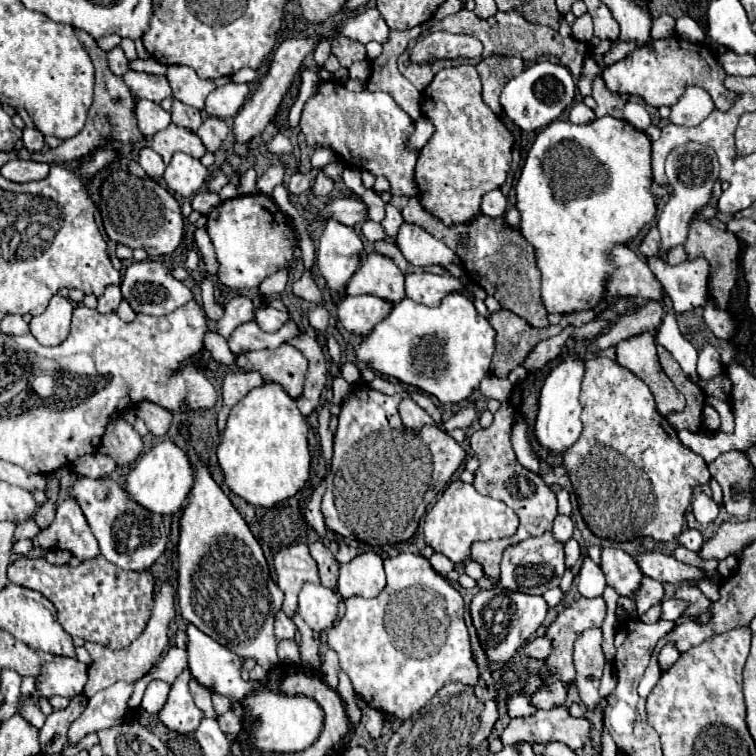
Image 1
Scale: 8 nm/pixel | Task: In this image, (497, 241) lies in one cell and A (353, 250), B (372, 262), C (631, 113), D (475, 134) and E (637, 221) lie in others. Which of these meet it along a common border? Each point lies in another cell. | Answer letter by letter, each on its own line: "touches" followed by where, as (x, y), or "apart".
A: apart
B: apart
C: apart
D: touches (439, 219)
E: touches (536, 267)

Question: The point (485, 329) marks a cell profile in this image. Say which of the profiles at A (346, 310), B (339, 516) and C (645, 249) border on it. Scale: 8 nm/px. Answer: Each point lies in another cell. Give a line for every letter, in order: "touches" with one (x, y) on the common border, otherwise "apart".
A: touches (377, 323)
B: touches (421, 391)
C: apart

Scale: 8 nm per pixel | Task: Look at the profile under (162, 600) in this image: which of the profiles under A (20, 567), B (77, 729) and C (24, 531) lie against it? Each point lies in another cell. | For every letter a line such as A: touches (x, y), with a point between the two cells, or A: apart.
A: touches (137, 637)
B: touches (111, 685)
C: apart

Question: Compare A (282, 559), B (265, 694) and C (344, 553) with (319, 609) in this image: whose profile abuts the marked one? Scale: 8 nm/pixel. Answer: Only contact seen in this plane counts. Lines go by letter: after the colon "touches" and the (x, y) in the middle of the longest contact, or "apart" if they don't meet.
A: touches (300, 592)
B: apart
C: apart

